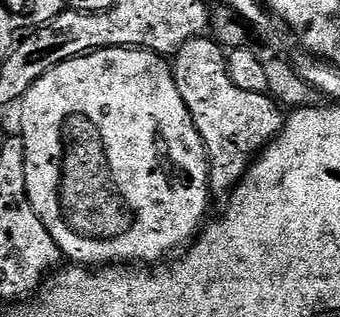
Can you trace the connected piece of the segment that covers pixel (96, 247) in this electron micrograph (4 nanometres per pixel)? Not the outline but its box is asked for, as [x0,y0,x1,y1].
[19,47,211,265]

